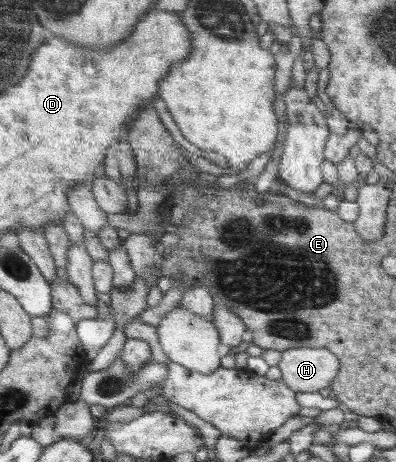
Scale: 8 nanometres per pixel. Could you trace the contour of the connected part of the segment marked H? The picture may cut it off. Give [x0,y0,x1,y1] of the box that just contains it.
[277,348,341,395]

